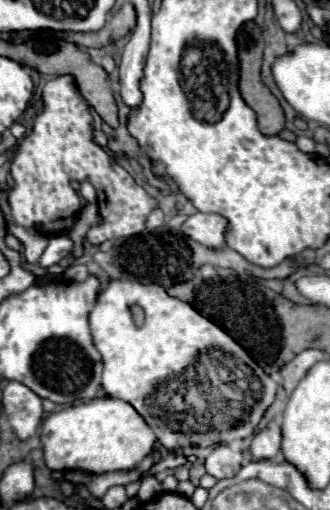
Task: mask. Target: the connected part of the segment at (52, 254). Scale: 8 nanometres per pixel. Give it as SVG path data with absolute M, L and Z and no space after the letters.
M66 234L52 236L50 244L46 246L46 250L44 250L42 258L40 258L40 266L48 268L52 264L58 264L64 256L68 256L72 252L72 248L74 248L74 242Z

